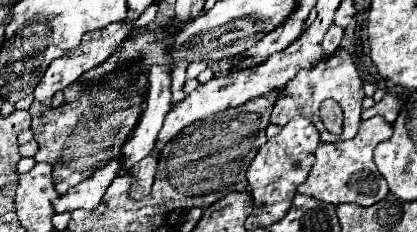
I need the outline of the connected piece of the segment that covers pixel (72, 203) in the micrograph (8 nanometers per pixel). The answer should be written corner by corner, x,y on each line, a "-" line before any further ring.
121,154
111,158
103,168
95,170
89,178
85,178
83,182
73,186
69,192
59,196
53,202
55,212
65,212
65,210
73,212
77,208
95,208
101,202
107,186
113,182
113,178
119,176
123,162
125,162
125,158

